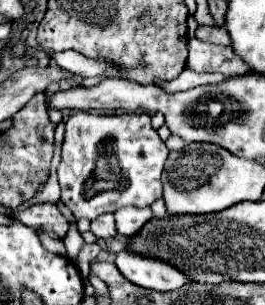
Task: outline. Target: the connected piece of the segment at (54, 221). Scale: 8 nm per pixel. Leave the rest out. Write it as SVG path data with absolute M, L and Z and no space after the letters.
M39 203L39 205L31 205L25 211L17 213L17 217L21 219L21 223L33 227L33 229L51 229L55 235L59 235L59 239L65 237L67 233L67 219L59 213L59 209L53 203Z

